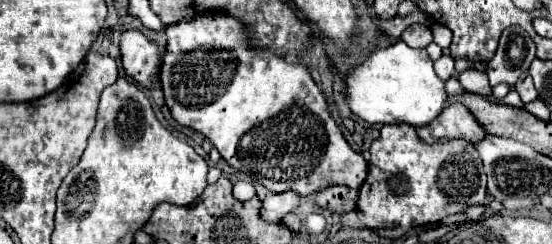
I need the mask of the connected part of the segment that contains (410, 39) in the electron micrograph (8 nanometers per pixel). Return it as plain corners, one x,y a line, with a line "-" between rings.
413,24
409,26
401,38
411,46
411,48
425,48
433,38
431,38
431,30
423,24

